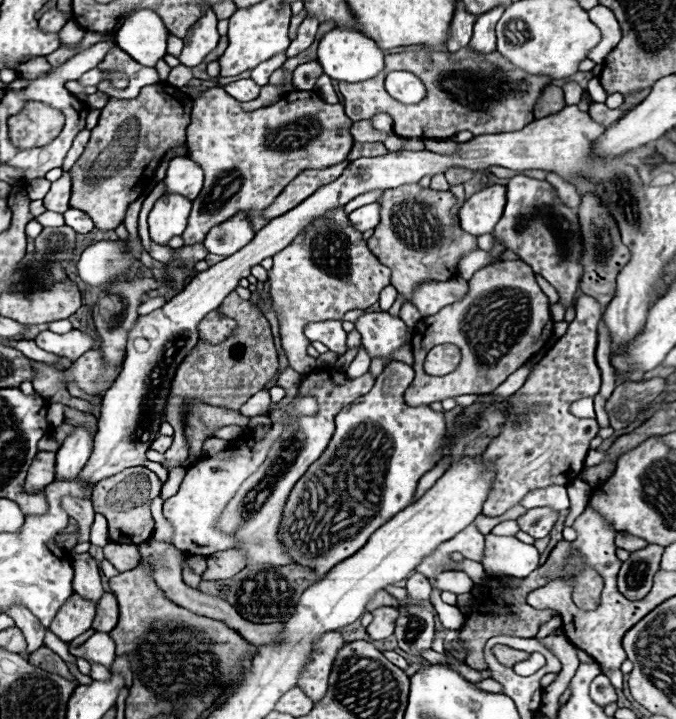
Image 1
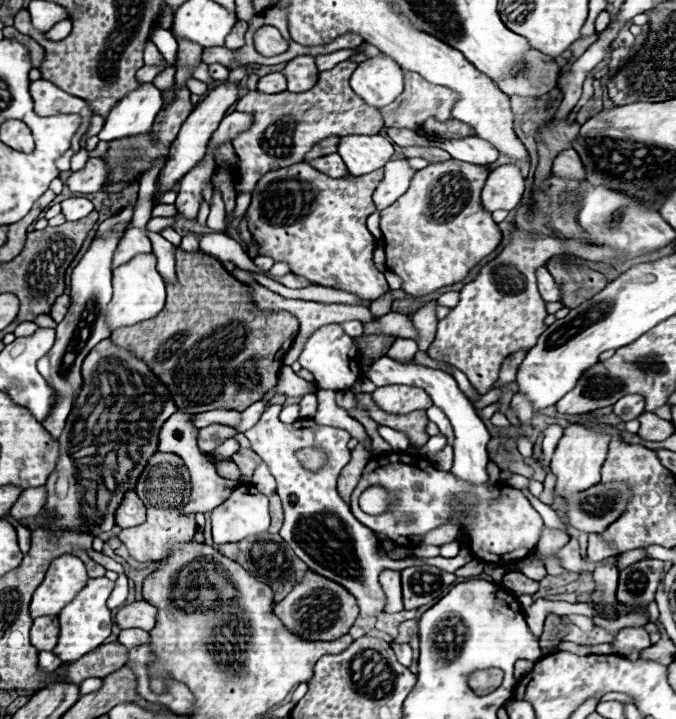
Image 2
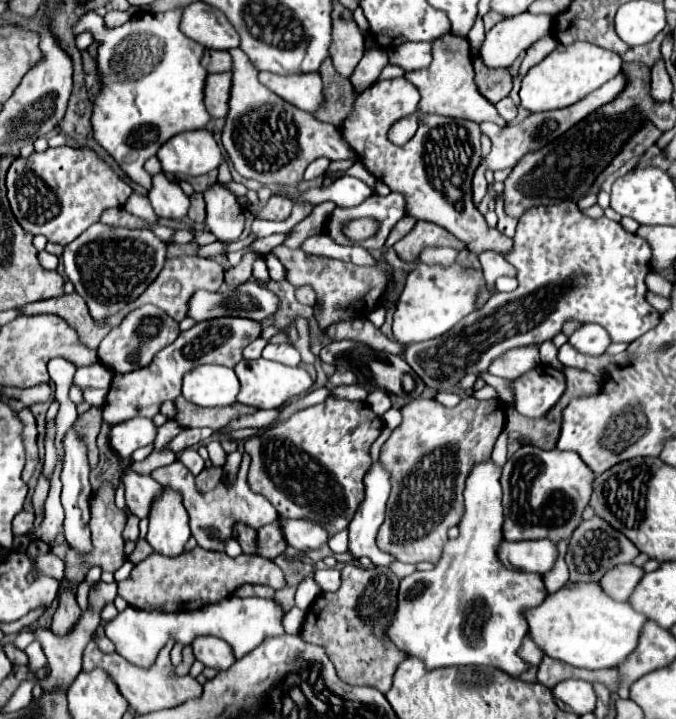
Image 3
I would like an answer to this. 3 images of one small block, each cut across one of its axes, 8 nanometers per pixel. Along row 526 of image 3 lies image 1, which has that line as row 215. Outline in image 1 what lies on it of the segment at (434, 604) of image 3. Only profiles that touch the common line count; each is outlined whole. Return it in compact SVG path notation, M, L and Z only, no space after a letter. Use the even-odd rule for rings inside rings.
M500 184L486 186L480 192L472 194L460 208L460 226L468 234L480 236L490 234L496 222L502 218L506 206L506 188Z

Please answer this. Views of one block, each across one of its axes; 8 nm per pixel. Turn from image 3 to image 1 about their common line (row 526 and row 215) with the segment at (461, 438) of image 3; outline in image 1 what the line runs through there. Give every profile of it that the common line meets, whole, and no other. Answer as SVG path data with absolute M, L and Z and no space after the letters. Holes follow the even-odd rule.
M410 184L398 190L384 190L376 202L380 204L380 224L374 228L368 248L384 266L392 270L392 286L402 294L404 302L410 302L416 284L454 278L458 260L466 252L478 248L476 236L466 234L452 224L450 208L456 198L450 190L428 192L426 188L420 190L416 184Z

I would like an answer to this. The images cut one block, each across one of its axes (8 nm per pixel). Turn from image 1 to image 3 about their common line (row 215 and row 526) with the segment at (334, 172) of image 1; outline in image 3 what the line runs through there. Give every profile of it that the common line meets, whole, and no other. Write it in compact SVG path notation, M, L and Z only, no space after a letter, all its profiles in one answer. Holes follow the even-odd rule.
M280 520L268 524L268 526L262 526L258 530L258 554L268 558L268 560L274 560L276 556L280 556L284 550L286 550L286 538L282 534L282 524Z

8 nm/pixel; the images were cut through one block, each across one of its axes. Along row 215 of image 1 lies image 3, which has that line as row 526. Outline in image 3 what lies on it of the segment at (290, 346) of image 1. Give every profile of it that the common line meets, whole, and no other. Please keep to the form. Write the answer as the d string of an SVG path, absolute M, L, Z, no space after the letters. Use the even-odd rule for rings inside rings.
M330 396L326 402L294 412L286 422L280 422L258 436L246 440L246 452L252 458L248 482L250 488L266 496L282 518L304 518L324 524L332 534L344 530L354 518L358 504L364 498L364 474L372 466L370 448L384 428L380 416L366 402L350 402Z

